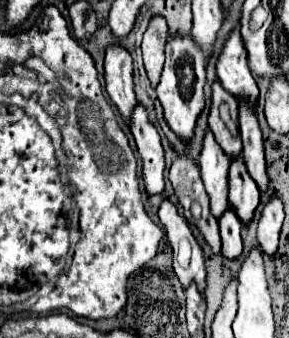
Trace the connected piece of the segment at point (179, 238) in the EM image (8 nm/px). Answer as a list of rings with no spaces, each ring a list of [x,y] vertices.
[[[164,197],[158,209],[158,217],[162,227],[166,229],[168,243],[174,249],[174,271],[184,287],[188,287],[192,281],[198,283],[198,289],[204,293],[204,279],[206,279],[206,267],[204,267],[204,253],[198,243],[198,239],[192,235],[190,223],[184,215],[178,213],[178,207]]]

